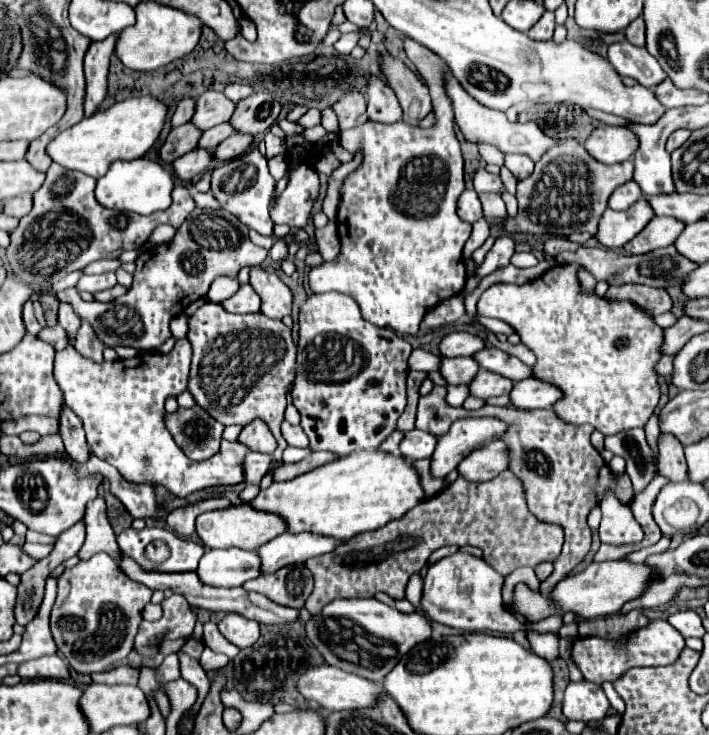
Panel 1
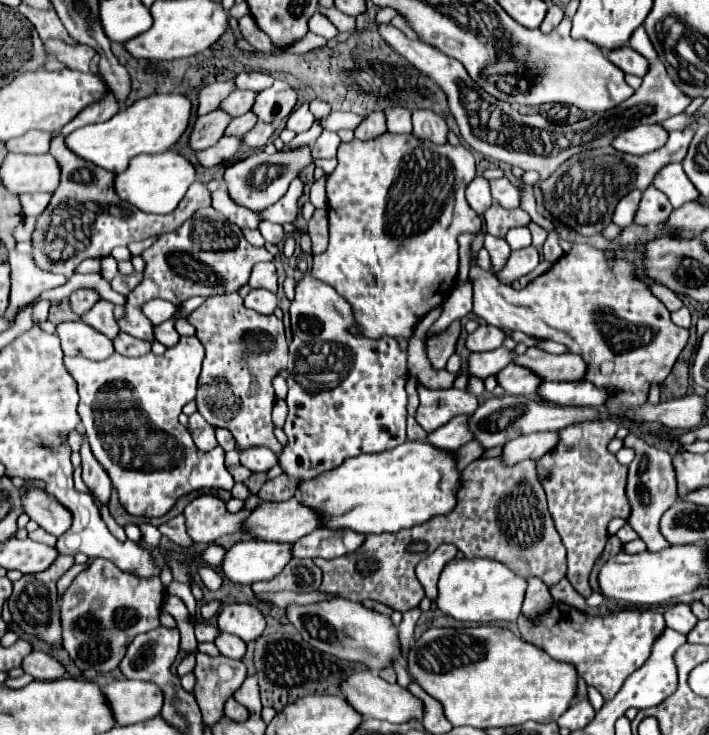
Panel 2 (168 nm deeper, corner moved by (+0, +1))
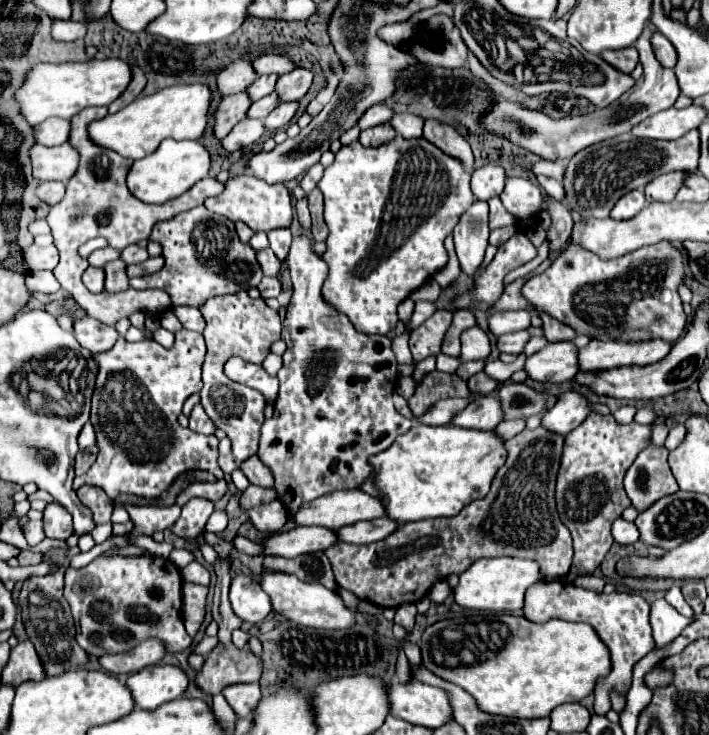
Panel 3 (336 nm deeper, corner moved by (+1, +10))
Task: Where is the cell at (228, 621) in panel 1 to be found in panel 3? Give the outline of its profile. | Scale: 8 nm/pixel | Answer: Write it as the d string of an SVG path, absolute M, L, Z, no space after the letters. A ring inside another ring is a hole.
M244 574L234 576L230 586L230 602L236 616L250 624L264 622L264 618L272 612L270 596L266 596L266 592L252 576Z

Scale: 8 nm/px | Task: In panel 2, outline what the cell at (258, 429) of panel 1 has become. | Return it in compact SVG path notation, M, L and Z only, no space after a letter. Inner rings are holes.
M247 447L241 451L241 463L253 473L269 471L277 463L277 455L269 447Z

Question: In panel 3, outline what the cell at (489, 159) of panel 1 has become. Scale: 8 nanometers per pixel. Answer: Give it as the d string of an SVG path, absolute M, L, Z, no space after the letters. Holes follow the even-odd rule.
M540 161L531 166L531 171L535 175L543 174L562 181L565 167L557 162Z

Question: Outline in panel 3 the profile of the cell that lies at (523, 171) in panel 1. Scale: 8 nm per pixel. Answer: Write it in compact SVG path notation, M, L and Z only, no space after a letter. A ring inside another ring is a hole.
M538 176L538 182L540 182L540 186L544 188L546 194L550 194L556 200L564 200L564 186L562 186L562 182L558 182L554 178L546 178L546 176Z

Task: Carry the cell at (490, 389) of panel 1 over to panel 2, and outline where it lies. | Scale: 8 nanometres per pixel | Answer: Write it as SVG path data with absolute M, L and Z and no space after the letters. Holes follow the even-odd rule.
M507 365L505 369L501 369L497 373L497 383L511 395L525 395L525 397L533 397L537 391L537 385L541 383L541 379L531 373L525 367L517 367L517 365Z

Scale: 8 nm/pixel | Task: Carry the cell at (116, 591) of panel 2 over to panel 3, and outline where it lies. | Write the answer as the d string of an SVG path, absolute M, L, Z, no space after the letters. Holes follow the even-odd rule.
M100 556L80 570L68 568L64 598L76 620L76 642L92 656L128 652L150 638L162 640L166 652L182 652L192 646L182 618L182 576L166 558Z

